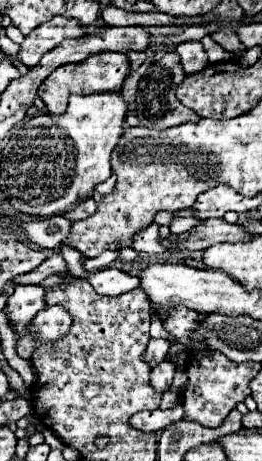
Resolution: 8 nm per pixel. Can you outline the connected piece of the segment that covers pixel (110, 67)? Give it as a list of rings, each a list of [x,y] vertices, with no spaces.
[[[96,53],[90,55],[88,59],[80,63],[66,63],[60,65],[52,75],[48,75],[46,81],[42,81],[38,95],[46,103],[48,111],[54,115],[62,115],[66,111],[66,99],[76,93],[76,95],[92,95],[92,93],[118,93],[122,89],[124,79],[130,73],[130,63],[124,53]]]

